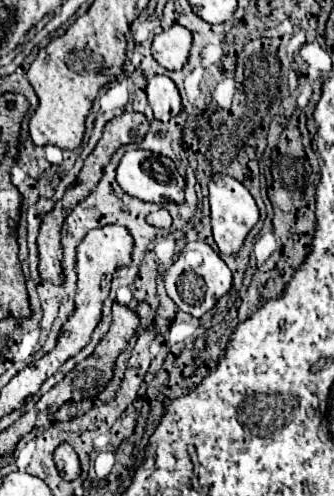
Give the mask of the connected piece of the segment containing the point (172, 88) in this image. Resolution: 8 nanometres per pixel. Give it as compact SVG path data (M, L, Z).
M153 76L149 80L147 98L155 118L161 122L169 122L169 118L181 110L181 96L177 92L177 86L167 76Z

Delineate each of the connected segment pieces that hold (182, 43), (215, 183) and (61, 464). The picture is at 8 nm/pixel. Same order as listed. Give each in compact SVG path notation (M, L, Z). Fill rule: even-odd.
M179 24L163 30L153 40L153 58L167 70L181 70L191 48L191 32Z
M213 174L209 180L209 202L211 202L211 226L213 226L213 238L219 246L219 252L223 254L237 254L247 232L257 224L259 220L259 208L249 194L249 190L235 178L227 174Z
M67 442L57 446L57 450L55 450L55 464L57 464L57 470L61 472L61 476L65 480L75 480L81 474L77 452Z

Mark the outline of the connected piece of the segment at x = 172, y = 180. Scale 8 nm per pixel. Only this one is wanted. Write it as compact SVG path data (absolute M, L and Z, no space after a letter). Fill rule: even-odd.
M129 150L123 154L117 166L117 182L129 194L145 202L183 202L185 180L177 172L175 164L169 158L157 156L149 150Z

